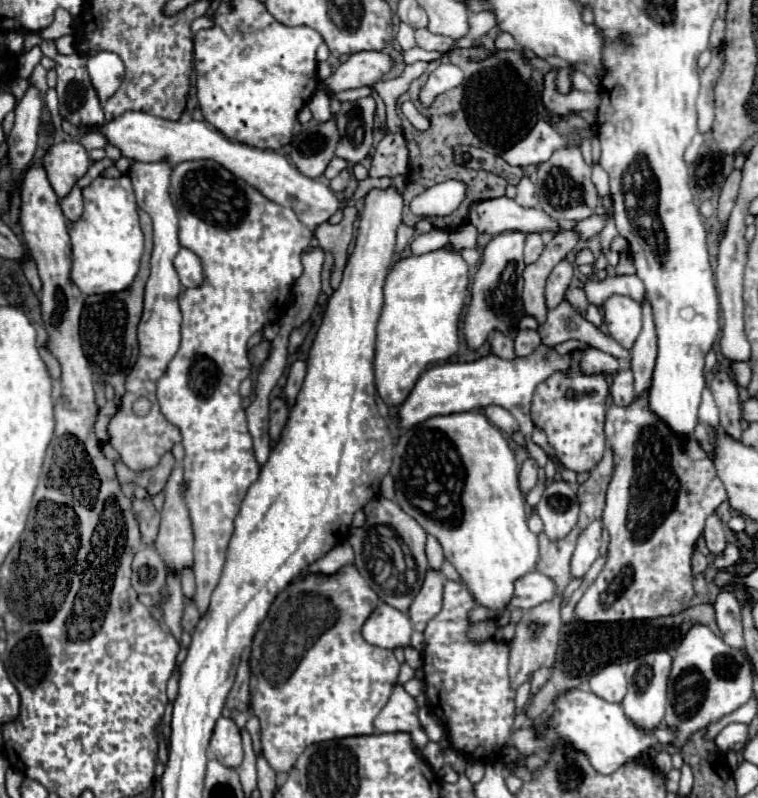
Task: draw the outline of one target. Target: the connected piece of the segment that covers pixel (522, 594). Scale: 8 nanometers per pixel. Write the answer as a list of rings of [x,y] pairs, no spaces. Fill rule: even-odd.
[[[532,571],[516,579],[514,597],[510,601],[510,607],[530,609],[534,605],[540,605],[542,601],[548,601],[550,597],[554,597],[554,583],[548,577]]]

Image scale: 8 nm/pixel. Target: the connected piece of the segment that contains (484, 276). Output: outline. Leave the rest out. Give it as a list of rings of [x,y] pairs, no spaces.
[[[506,231],[486,245],[482,263],[474,275],[472,299],[468,305],[468,315],[464,321],[464,335],[470,349],[478,349],[494,329],[500,329],[504,335],[518,333],[518,321],[524,315],[522,307],[522,249],[526,235],[522,231]]]

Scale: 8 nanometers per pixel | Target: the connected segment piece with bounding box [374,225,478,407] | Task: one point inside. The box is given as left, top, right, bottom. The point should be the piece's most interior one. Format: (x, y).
(424, 295)

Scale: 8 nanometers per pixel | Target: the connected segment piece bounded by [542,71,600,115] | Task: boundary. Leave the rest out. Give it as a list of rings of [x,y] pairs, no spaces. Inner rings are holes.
[[[550,71],[546,75],[546,87],[544,87],[544,105],[558,115],[568,115],[574,111],[596,111],[600,105],[598,93],[582,93],[582,91],[570,91],[568,95],[560,95],[556,91],[556,71]]]

